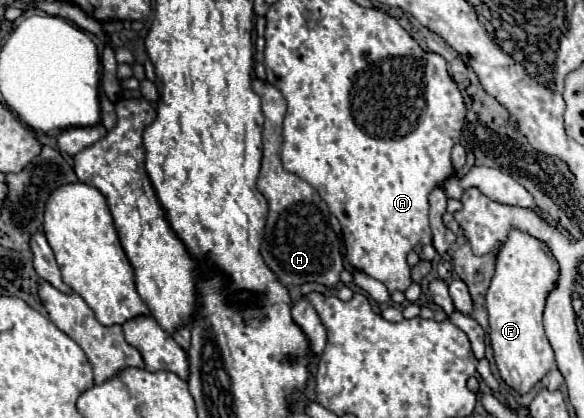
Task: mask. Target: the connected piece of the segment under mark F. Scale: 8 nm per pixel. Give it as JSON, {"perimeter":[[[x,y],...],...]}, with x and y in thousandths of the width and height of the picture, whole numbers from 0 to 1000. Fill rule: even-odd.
{"perimeter":[[[877,543],[849,610],[849,648],[832,701],[832,739],[853,888],[866,921],[887,940],[908,935],[949,878],[949,844],[932,797],[928,754],[935,711],[952,691],[955,663],[959,639],[942,605],[942,591]]]}

